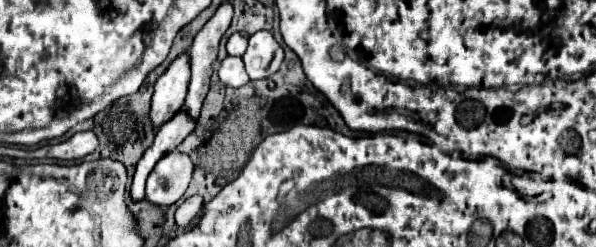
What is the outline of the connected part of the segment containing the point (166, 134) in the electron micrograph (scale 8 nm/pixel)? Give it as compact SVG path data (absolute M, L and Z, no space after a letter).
M180 110L170 122L166 122L156 138L154 144L144 152L144 156L140 158L136 172L134 172L134 180L132 180L132 188L130 188L130 196L134 202L144 200L144 186L146 186L146 178L150 174L150 170L156 166L156 162L166 156L168 152L172 152L192 130L194 130L194 122L188 118L188 114L184 114L184 110Z

